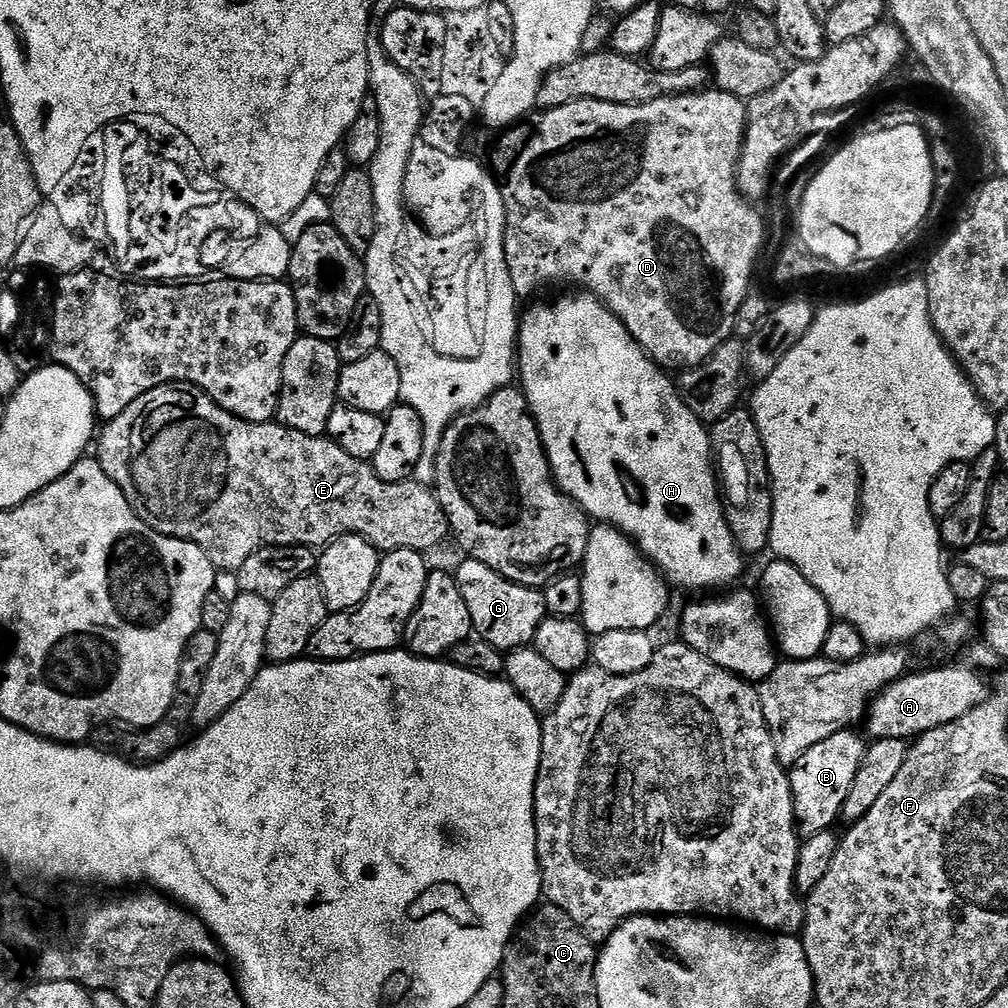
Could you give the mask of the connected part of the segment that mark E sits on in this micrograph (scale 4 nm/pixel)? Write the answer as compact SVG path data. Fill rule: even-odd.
M176 384L158 386L154 390L142 394L142 398L138 398L138 402L126 406L126 410L122 410L122 414L118 414L118 418L107 421L103 428L98 436L98 444L100 440L100 456L98 455L100 469L115 484L121 486L133 484L136 487L136 492L140 495L141 502L144 503L145 509L143 508L143 511L146 513L153 530L179 540L189 540L192 544L198 545L212 559L212 565L218 570L239 573L242 562L246 562L246 558L250 558L250 554L254 554L263 548L303 546L304 548L320 550L331 544L332 541L339 540L341 536L360 536L363 540L369 540L381 553L405 548L425 554L431 553L431 548L438 547L444 539L449 539L450 536L446 514L442 510L435 491L429 485L415 482L402 484L382 482L382 478L378 478L378 474L372 469L371 463L346 454L346 450L339 448L334 441L319 436L307 436L298 430L287 428L285 424L279 422L271 424L246 422L242 418L222 410L222 406L214 403L208 397L208 393L195 386L177 386Z

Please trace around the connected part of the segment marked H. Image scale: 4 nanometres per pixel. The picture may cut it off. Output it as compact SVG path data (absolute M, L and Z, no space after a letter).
M587 290L573 292L576 292L573 296L564 296L553 304L540 304L537 308L530 309L525 316L523 313L518 324L518 380L521 380L519 383L522 385L523 394L540 431L544 453L547 454L548 464L552 467L552 479L593 521L619 528L625 536L631 538L636 547L660 569L669 585L677 584L678 587L689 588L692 592L698 591L699 588L720 590L725 586L735 585L732 583L744 572L746 556L740 551L740 545L737 544L736 536L730 530L724 513L722 488L718 483L718 469L712 451L712 437L705 421L692 413L687 399L681 395L678 388L676 393L676 388L668 377L671 375L640 347L640 343L629 334L623 322L605 304L601 304L597 296Z

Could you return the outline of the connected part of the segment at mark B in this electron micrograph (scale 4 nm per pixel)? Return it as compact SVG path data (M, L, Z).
M856 730L830 734L830 738L818 742L818 746L810 746L810 750L806 750L806 754L802 754L802 758L791 765L794 814L801 837L827 832L833 827L832 823L840 820L840 811L846 802L846 796L850 794L850 786L854 786L854 776L862 766L866 740L861 736Z

